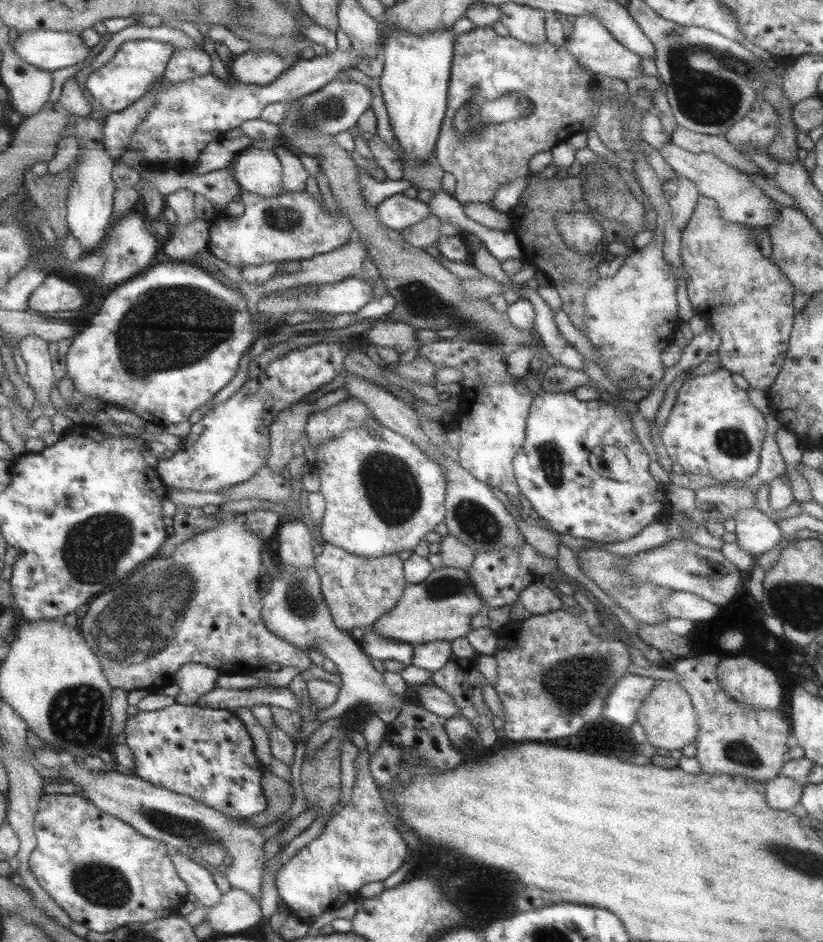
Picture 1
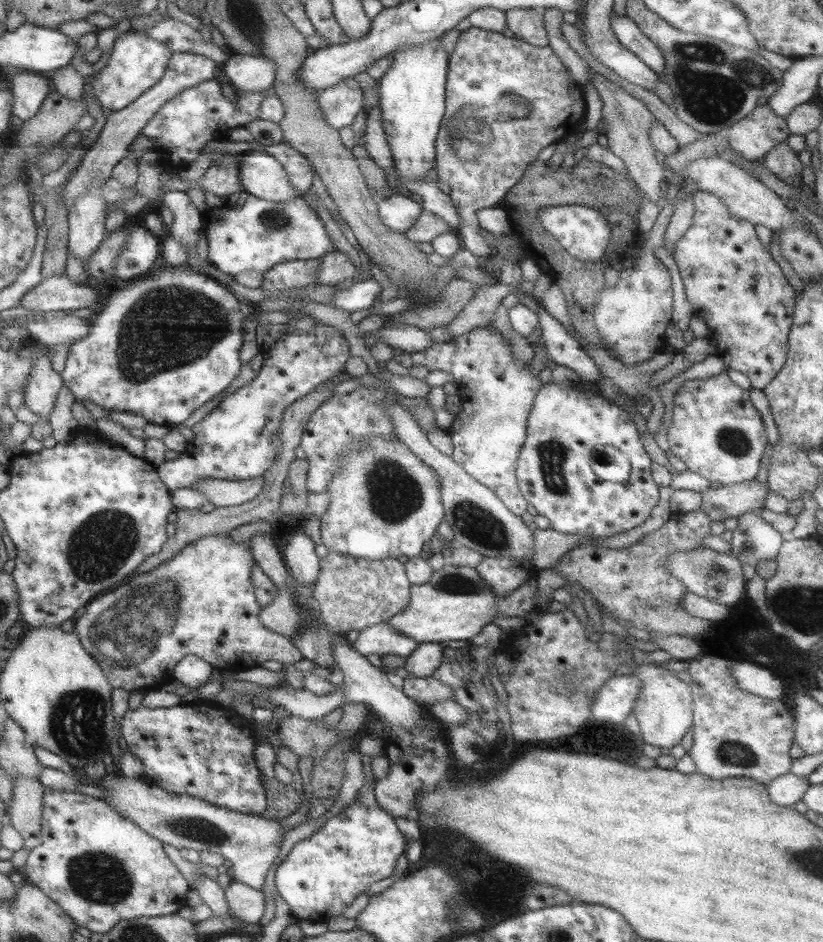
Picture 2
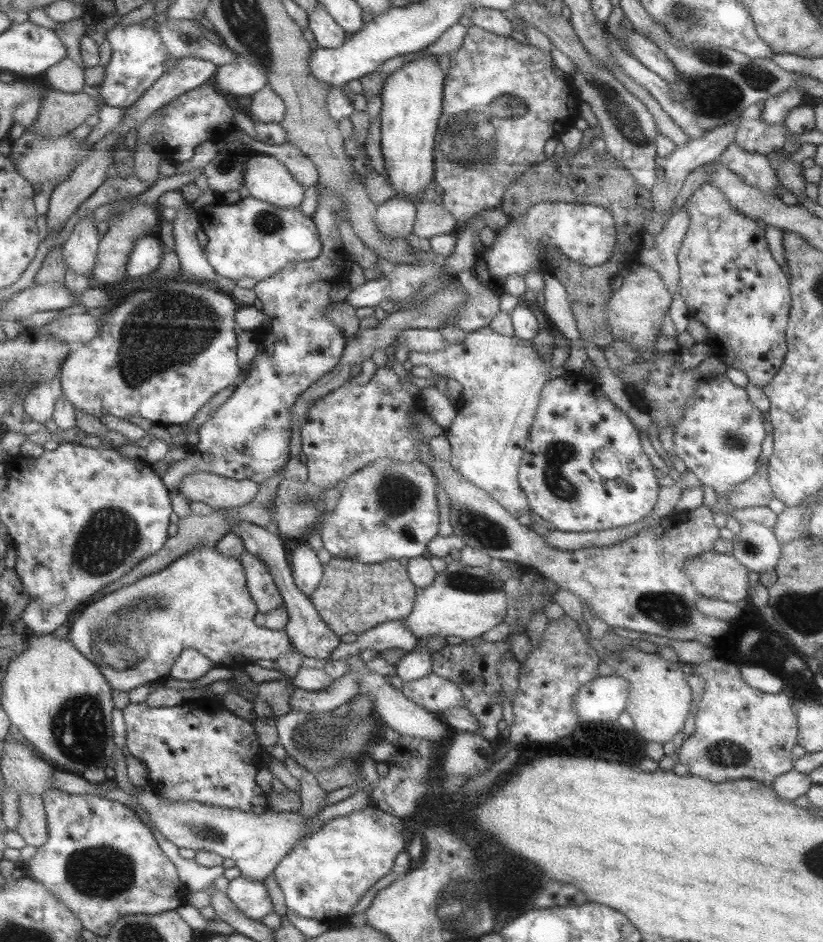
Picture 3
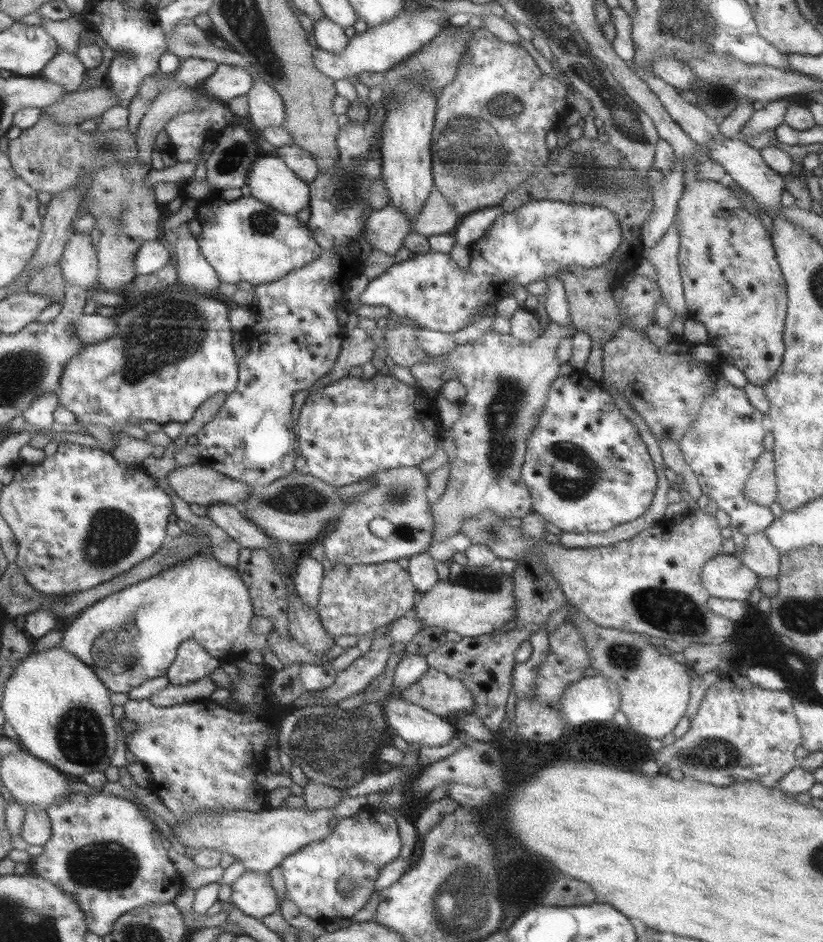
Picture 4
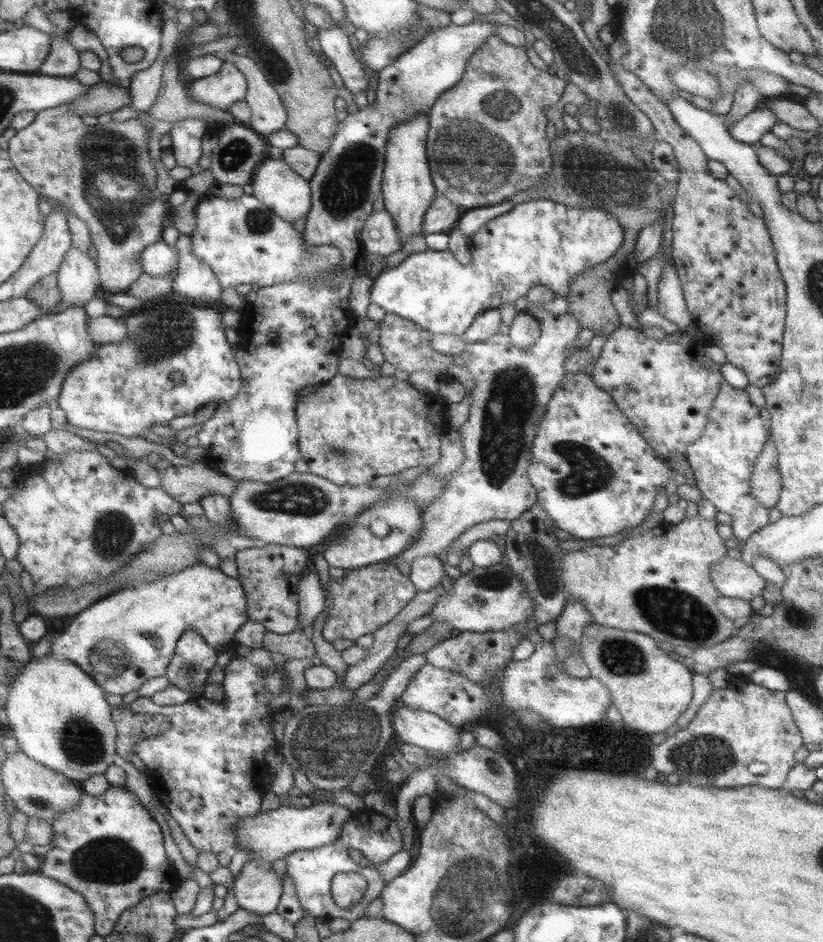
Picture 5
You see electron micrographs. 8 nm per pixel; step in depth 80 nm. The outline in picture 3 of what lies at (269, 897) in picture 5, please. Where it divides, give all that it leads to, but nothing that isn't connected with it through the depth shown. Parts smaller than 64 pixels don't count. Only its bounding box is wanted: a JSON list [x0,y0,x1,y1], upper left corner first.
[225,875,273,921]

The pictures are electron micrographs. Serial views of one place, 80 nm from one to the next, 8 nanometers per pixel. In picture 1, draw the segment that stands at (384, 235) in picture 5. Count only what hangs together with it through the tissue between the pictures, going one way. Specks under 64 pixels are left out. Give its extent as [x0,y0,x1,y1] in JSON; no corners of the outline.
[375,193,431,231]

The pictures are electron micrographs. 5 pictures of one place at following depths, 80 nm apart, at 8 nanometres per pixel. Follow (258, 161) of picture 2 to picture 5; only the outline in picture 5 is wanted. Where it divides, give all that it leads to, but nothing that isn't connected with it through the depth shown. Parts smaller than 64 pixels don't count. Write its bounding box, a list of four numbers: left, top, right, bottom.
[251,158,310,223]

